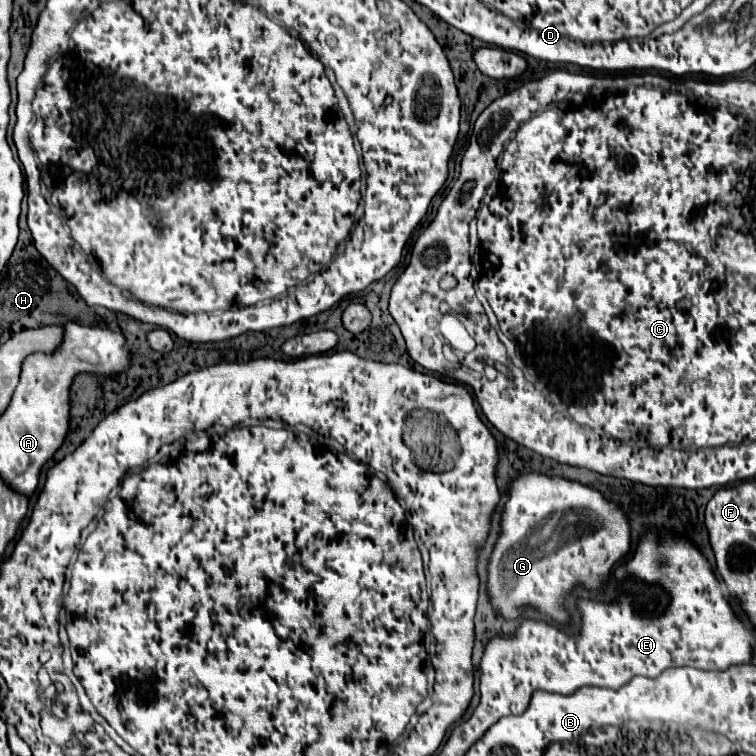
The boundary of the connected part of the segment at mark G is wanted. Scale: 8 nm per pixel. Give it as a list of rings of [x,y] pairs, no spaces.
[[[542,473],[518,477],[510,487],[500,525],[502,533],[488,565],[488,594],[506,619],[518,619],[526,605],[534,605],[560,623],[568,621],[564,597],[570,589],[576,583],[582,583],[592,591],[600,591],[610,569],[630,551],[630,527],[626,515],[598,491],[562,477],[548,477]]]

